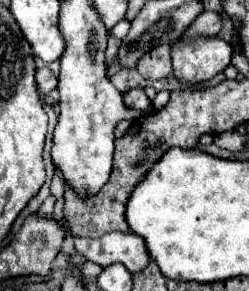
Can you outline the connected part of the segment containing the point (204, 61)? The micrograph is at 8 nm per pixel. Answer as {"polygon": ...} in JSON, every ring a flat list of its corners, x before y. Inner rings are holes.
{"polygon":[[219,37,197,39,187,47,173,45,173,75,177,81,187,85,199,85,213,79,217,73,225,71,231,63,231,45]]}

